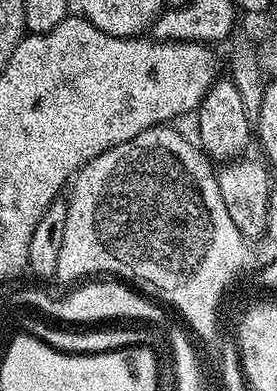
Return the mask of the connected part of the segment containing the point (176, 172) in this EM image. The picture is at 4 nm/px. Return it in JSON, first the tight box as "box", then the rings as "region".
{"box":[55,127,249,337],"region":[[[153,127],[118,147],[107,149],[106,152],[95,157],[89,165],[85,165],[79,173],[75,174],[70,185],[72,197],[67,198],[66,236],[62,239],[62,251],[58,255],[55,280],[61,281],[62,284],[66,285],[65,287],[68,287],[73,283],[83,282],[85,279],[95,278],[97,275],[111,275],[113,278],[123,279],[149,298],[159,299],[164,303],[169,301],[188,320],[188,323],[186,322],[187,328],[196,337],[197,335],[212,337],[216,333],[216,312],[220,309],[220,300],[223,299],[228,284],[239,275],[240,268],[247,263],[249,242],[235,227],[229,212],[226,211],[226,205],[222,201],[222,192],[219,191],[217,170],[214,166],[212,167],[213,162],[193,142],[192,145],[182,134],[175,133],[172,127]]]}

